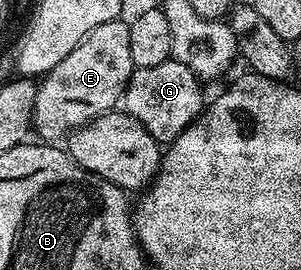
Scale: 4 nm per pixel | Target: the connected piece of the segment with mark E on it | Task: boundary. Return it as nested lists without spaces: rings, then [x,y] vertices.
[[[114,18],[109,24],[97,24],[57,68],[42,75],[31,117],[34,133],[39,133],[43,140],[63,140],[92,118],[114,111],[134,70],[136,66],[129,53],[128,23]]]

